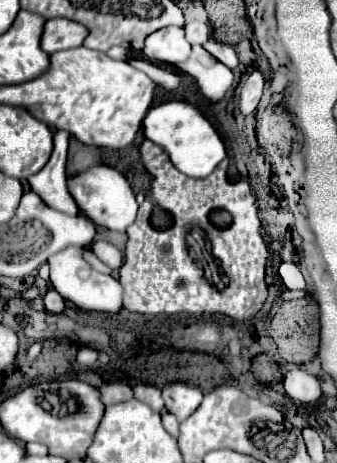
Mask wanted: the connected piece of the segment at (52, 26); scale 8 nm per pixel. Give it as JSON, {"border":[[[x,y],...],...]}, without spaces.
{"border":[[[64,17],[48,19],[44,23],[40,47],[46,53],[56,53],[62,49],[80,47],[86,35],[88,35],[88,29],[84,29],[84,25],[78,25],[76,21],[70,21]]]}

